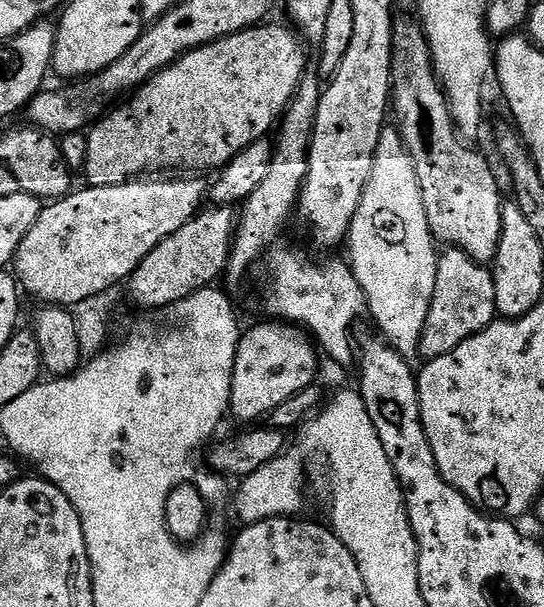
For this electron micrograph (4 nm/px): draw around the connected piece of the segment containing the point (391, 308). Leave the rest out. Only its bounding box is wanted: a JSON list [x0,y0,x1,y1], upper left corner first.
[348,124,439,356]

